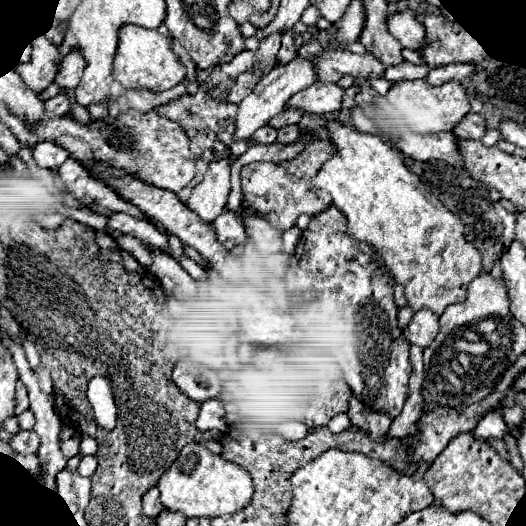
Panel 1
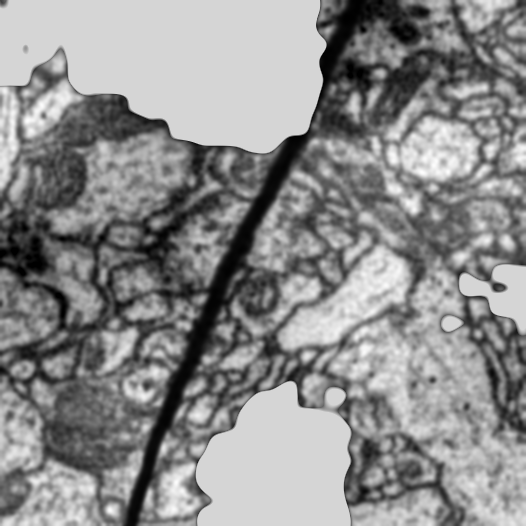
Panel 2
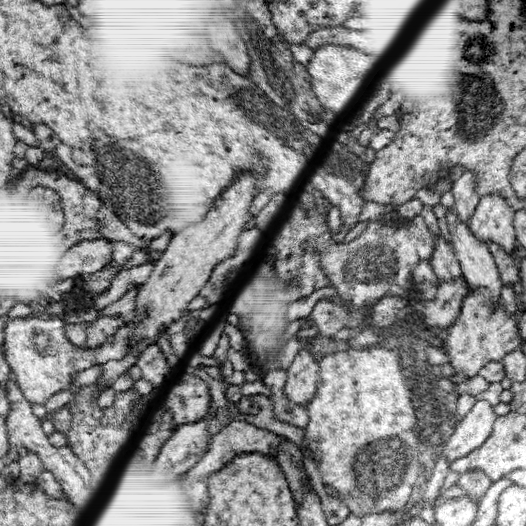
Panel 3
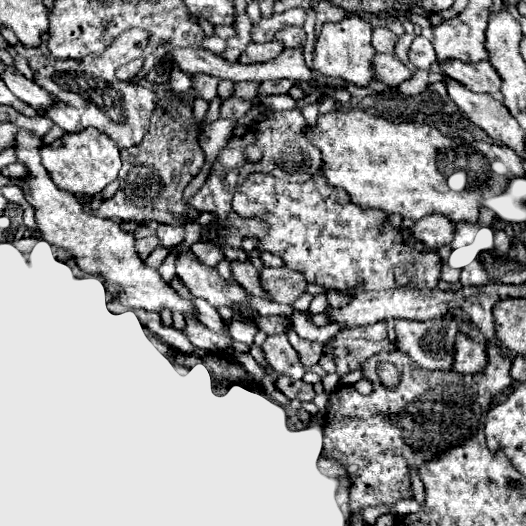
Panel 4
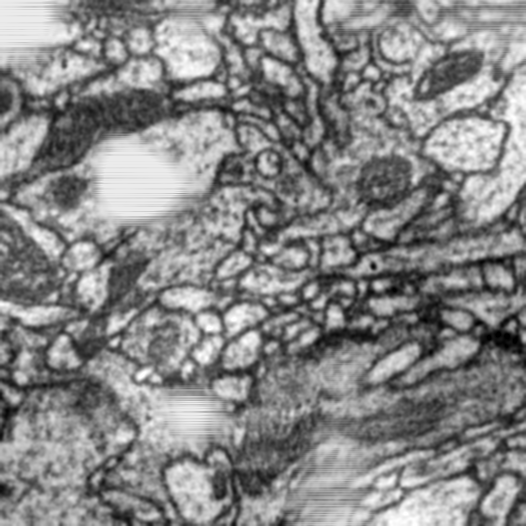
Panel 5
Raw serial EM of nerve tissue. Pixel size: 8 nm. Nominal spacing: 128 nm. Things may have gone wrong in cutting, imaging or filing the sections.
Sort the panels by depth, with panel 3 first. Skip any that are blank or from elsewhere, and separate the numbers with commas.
3, 2, 4, 5, 1

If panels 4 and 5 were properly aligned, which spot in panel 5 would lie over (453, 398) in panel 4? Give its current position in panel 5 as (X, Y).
(61, 396)

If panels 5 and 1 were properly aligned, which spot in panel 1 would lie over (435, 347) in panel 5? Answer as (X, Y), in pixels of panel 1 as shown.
(67, 242)

